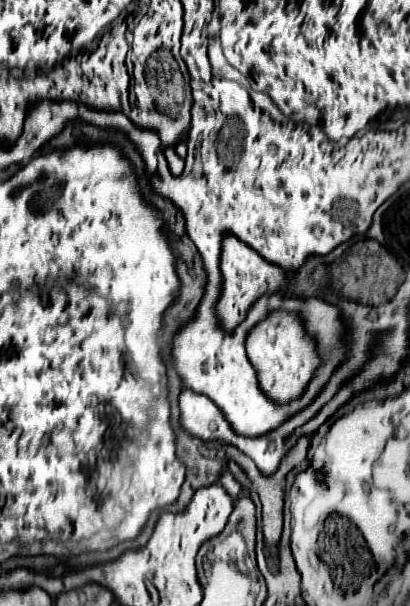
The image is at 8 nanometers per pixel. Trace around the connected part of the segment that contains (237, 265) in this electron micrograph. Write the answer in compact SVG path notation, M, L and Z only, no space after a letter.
M226 235L222 243L222 275L224 275L224 295L218 303L218 319L226 331L240 325L248 311L248 305L254 303L262 293L282 291L287 284L284 270L278 265L268 264L260 255L254 255L252 249L244 247L236 237Z

